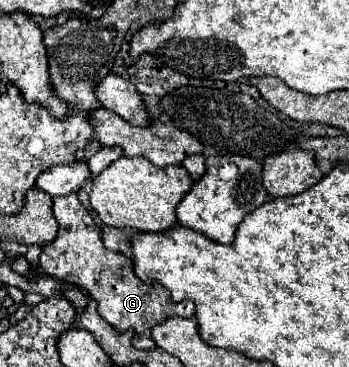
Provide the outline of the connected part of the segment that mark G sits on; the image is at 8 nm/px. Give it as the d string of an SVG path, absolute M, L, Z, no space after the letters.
M77 193L55 197L53 199L53 215L59 223L59 235L53 243L43 247L43 253L39 257L39 269L45 275L51 275L61 281L75 283L83 287L93 299L99 303L99 315L111 323L117 331L133 329L137 335L139 349L155 349L151 329L169 317L195 317L195 303L193 301L181 301L173 303L169 299L169 291L165 291L161 285L147 285L143 283L135 271L133 263L127 255L115 253L103 247L101 241L101 229L95 225L89 211L83 209L81 201L77 199Z

